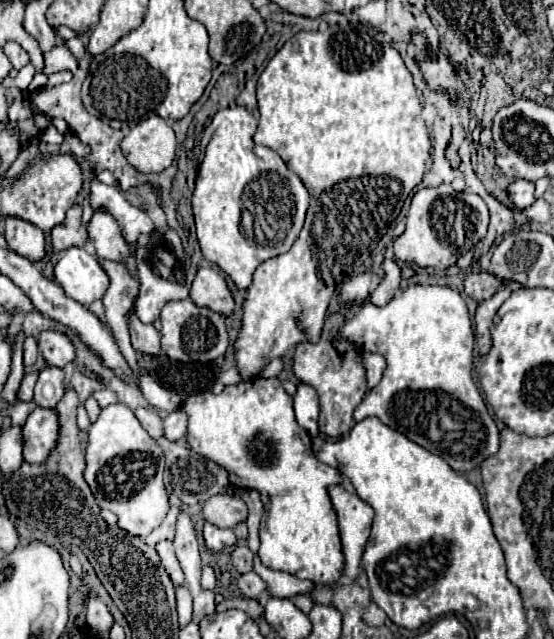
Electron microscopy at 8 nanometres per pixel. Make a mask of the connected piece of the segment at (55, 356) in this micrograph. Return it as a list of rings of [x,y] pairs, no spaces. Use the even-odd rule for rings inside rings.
[[[41,332],[39,336],[39,350],[47,366],[67,366],[75,360],[75,350],[69,338],[61,332]]]

